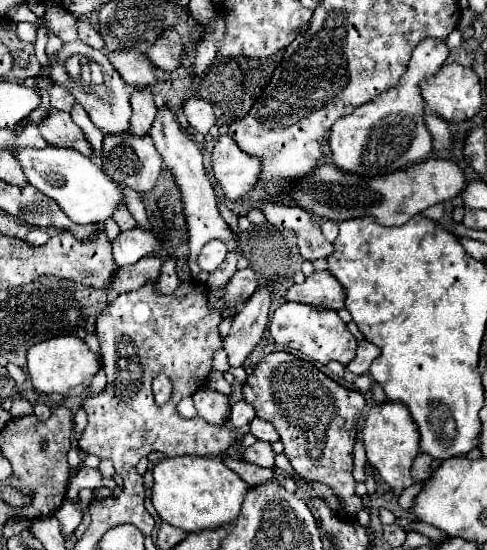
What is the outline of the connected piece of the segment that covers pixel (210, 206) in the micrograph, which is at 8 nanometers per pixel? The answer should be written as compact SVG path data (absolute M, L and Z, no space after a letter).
M162 107L156 113L154 125L150 129L150 137L154 139L154 145L158 149L158 153L162 155L168 171L176 177L176 185L182 191L182 201L184 201L184 213L186 213L186 223L188 223L189 249L190 253L187 257L188 266L191 271L191 277L195 281L205 282L206 273L203 273L197 264L197 258L202 247L210 241L210 239L222 239L228 249L234 249L234 241L232 241L232 231L228 229L228 225L224 223L224 219L218 213L216 207L216 195L212 189L212 181L204 169L202 163L202 153L198 149L198 145L192 141L192 137L188 133L182 133L180 123L176 121L176 115L170 111L170 107Z

